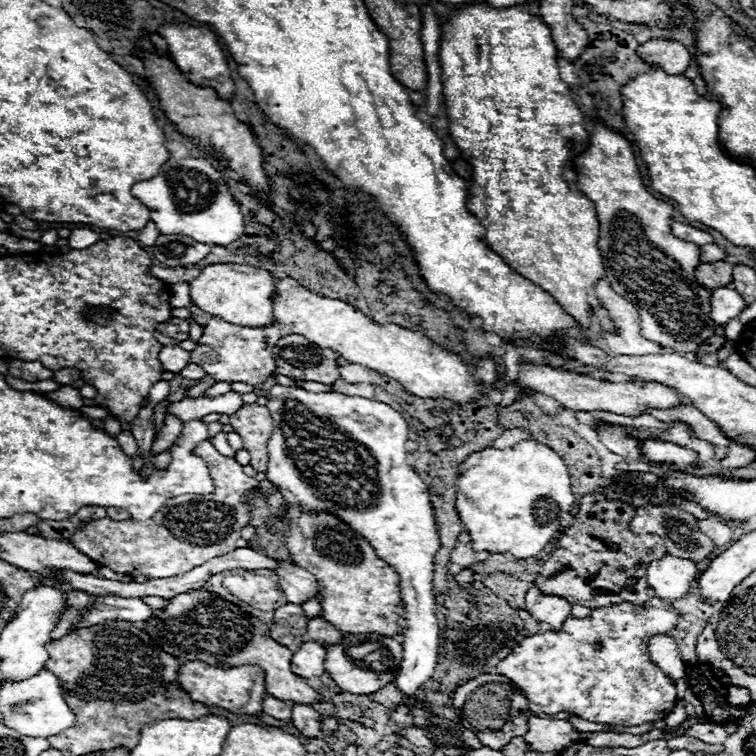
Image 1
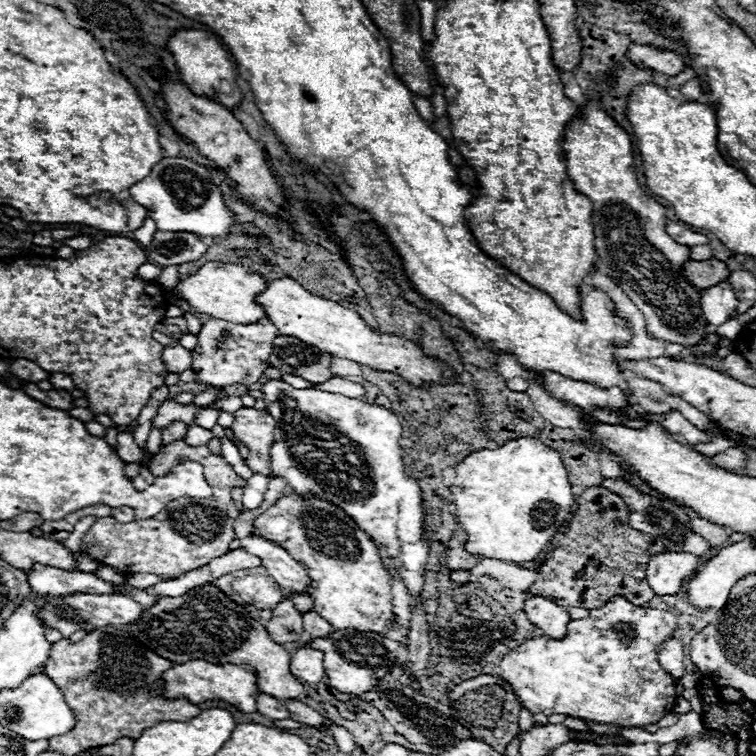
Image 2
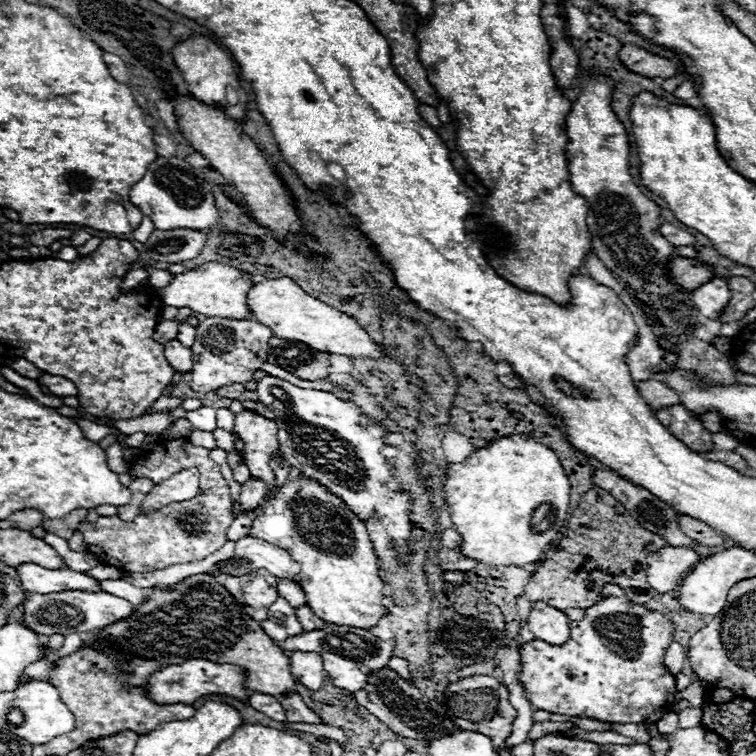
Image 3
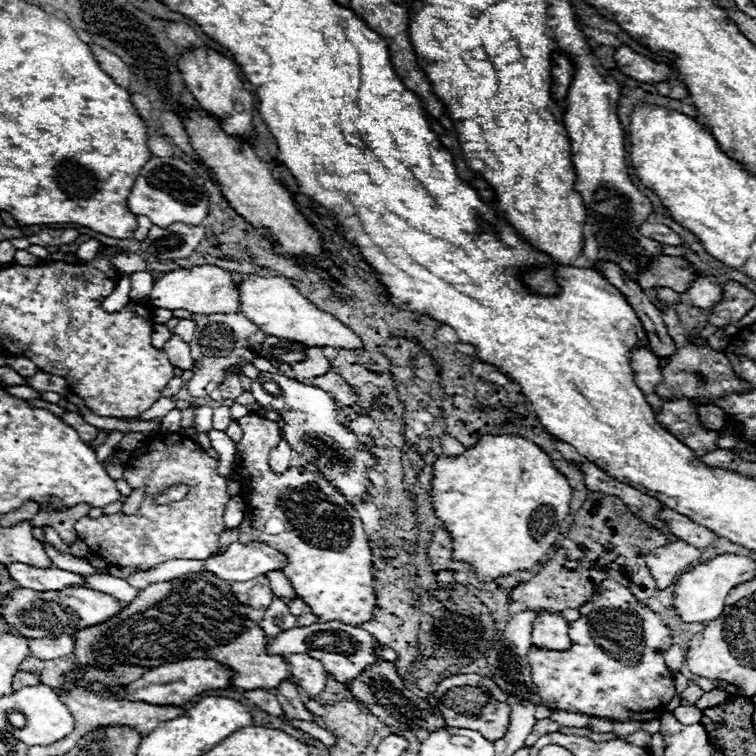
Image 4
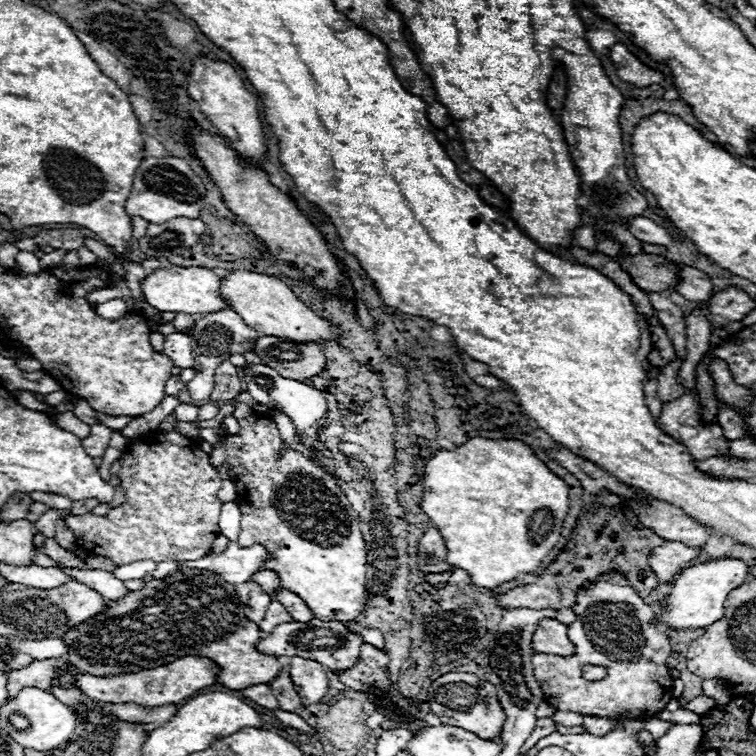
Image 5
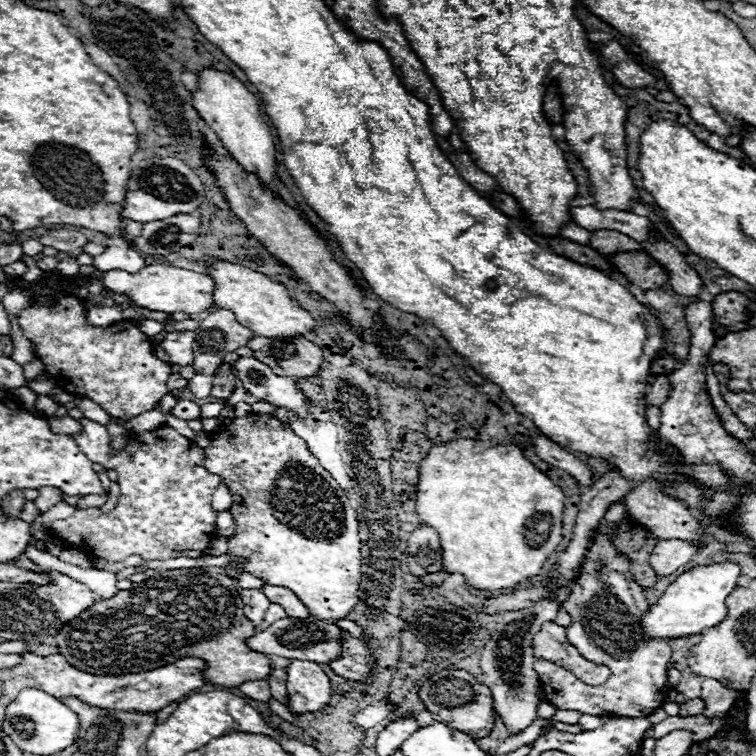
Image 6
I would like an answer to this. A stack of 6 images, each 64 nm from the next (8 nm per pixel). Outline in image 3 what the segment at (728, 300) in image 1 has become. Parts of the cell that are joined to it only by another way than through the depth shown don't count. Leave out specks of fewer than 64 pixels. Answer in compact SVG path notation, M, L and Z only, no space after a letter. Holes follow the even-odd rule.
M712 278L710 282L692 290L694 306L710 320L718 318L720 310L724 310L728 300L730 300L730 290L726 286L726 280L722 278Z

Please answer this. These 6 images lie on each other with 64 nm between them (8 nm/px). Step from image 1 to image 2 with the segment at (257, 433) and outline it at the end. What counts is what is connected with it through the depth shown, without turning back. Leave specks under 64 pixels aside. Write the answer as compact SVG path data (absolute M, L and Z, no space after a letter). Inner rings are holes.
M240 408L234 412L232 432L250 450L246 462L254 474L270 478L270 446L274 444L276 422L268 412L256 408Z

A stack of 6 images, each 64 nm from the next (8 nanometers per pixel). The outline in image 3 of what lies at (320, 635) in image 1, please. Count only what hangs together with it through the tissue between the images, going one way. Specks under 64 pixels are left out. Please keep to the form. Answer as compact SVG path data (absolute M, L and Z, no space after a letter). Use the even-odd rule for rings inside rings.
M300 606L294 612L298 614L298 620L302 622L302 628L304 630L316 630L316 628L322 628L324 626L324 620L318 618L308 606Z

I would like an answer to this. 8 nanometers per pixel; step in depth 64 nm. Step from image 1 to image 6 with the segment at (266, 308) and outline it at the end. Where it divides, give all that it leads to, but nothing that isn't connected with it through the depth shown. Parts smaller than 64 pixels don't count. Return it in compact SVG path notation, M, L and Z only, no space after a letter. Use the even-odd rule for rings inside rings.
M150 264L150 266L144 266L136 274L128 274L122 270L106 272L106 288L116 294L130 296L128 306L146 308L146 310L154 310L154 312L166 312L166 314L174 314L174 312L198 314L212 306L214 280L202 272L164 266L164 264Z

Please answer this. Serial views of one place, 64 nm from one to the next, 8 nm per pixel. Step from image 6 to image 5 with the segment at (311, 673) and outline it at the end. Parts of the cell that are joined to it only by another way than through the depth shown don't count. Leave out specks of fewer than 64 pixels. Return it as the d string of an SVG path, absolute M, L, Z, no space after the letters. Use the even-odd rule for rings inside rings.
M294 656L288 674L290 674L290 680L300 694L302 706L318 704L326 696L328 678L326 678L326 672L324 672L322 664L314 662L314 660Z

